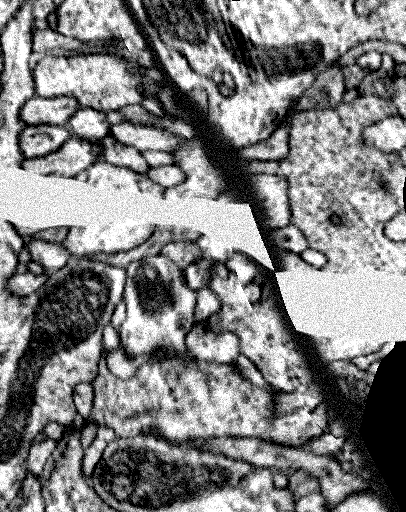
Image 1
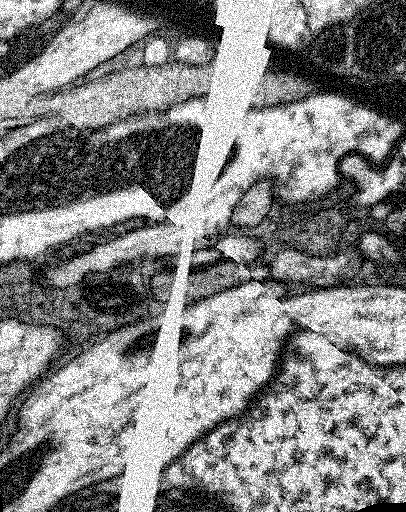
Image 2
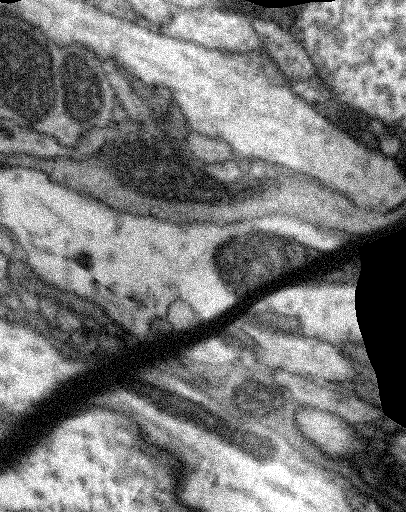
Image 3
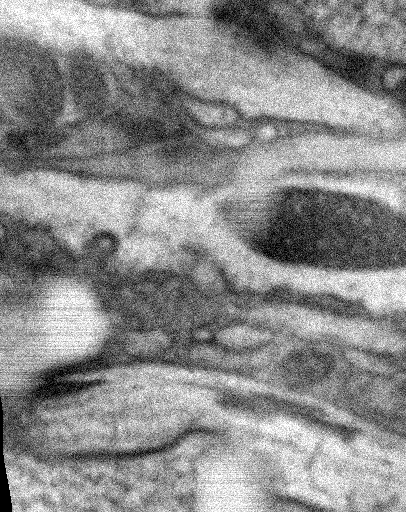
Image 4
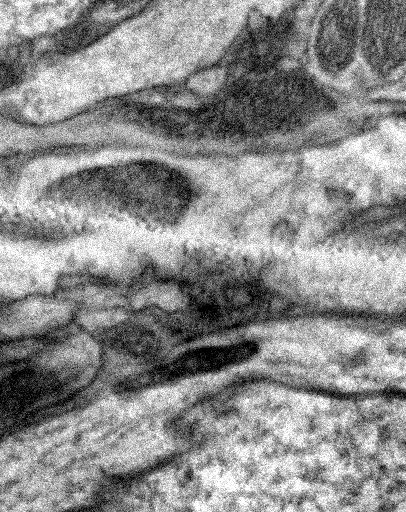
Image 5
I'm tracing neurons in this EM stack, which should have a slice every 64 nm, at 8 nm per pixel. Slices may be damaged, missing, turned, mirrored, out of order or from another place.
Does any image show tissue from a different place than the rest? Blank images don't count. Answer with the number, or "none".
1

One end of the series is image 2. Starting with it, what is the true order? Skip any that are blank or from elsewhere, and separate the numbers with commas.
2, 4, 3, 5

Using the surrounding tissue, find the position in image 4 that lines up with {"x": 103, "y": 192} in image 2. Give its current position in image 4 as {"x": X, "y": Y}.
{"x": 305, "y": 260}

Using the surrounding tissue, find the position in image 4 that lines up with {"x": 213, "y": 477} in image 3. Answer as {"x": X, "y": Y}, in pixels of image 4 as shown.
{"x": 307, "y": 462}

